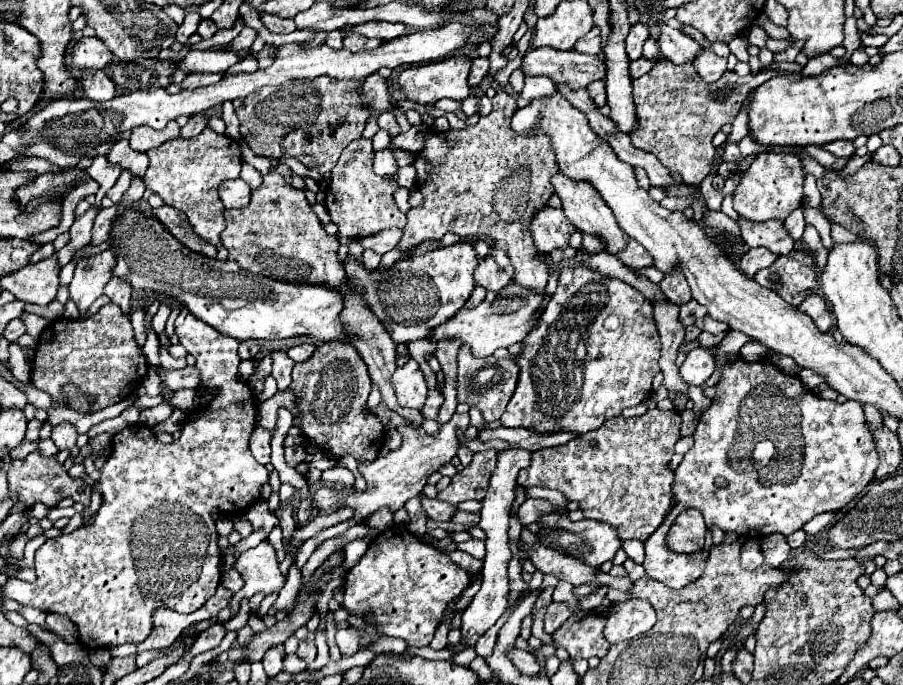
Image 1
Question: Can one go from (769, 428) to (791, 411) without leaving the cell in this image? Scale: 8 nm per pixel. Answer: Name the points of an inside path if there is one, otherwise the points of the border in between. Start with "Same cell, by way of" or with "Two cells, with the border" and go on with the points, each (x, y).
Same cell, by way of (783, 422)

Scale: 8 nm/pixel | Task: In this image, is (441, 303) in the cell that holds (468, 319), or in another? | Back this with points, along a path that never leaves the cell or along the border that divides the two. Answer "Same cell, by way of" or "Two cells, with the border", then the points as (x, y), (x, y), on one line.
Two cells, with the border (430, 339), (430, 335), (437, 326), (453, 319), (453, 316), (464, 307)

